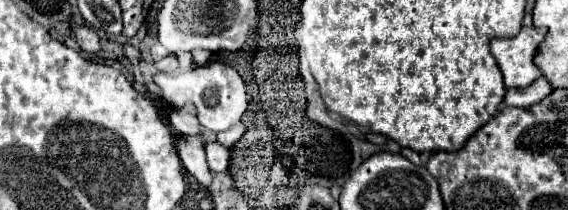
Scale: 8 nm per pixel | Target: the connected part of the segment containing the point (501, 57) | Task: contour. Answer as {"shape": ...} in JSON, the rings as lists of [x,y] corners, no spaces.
{"shape":[[[522,26],[518,36],[514,38],[492,40],[492,54],[502,70],[506,88],[524,88],[542,76],[540,70],[534,66],[532,58],[544,38],[546,28]]]}

